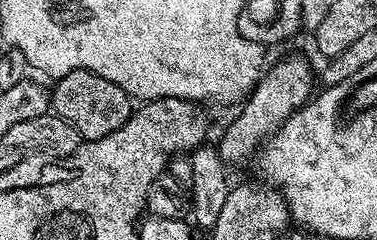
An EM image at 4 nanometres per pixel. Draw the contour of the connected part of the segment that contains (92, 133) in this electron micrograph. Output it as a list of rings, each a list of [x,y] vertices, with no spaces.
[[[76,70],[67,76],[56,79],[51,86],[51,110],[57,117],[67,120],[67,124],[71,124],[71,128],[75,128],[75,132],[81,134],[85,140],[99,140],[103,136],[107,136],[111,132],[115,132],[115,128],[123,128],[123,124],[133,115],[135,106],[131,101],[127,92],[123,92],[123,88],[119,88],[119,84],[111,84],[111,80],[107,80],[103,76],[99,76],[90,70]]]

